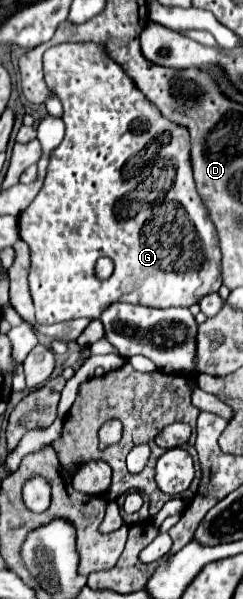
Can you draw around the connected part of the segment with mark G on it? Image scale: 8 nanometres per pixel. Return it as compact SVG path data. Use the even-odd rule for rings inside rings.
M62 43L56 47L50 47L44 55L44 79L46 85L58 95L58 99L64 105L64 123L66 123L66 135L64 141L54 149L46 173L46 181L36 195L36 199L20 213L18 225L20 225L20 239L30 247L30 273L28 273L28 287L30 295L36 307L36 321L46 323L58 323L58 321L70 321L76 317L100 317L100 313L110 307L110 303L126 301L126 303L138 303L146 307L190 307L198 303L204 295L214 293L222 285L222 267L220 267L220 245L214 231L212 221L206 217L206 209L194 189L194 179L190 171L190 133L186 127L166 119L154 103L150 103L130 81L130 77L122 71L120 65L116 65L104 51L104 47L98 47L96 43ZM98 257L110 257L114 261L114 273L110 279L100 281L92 273Z

